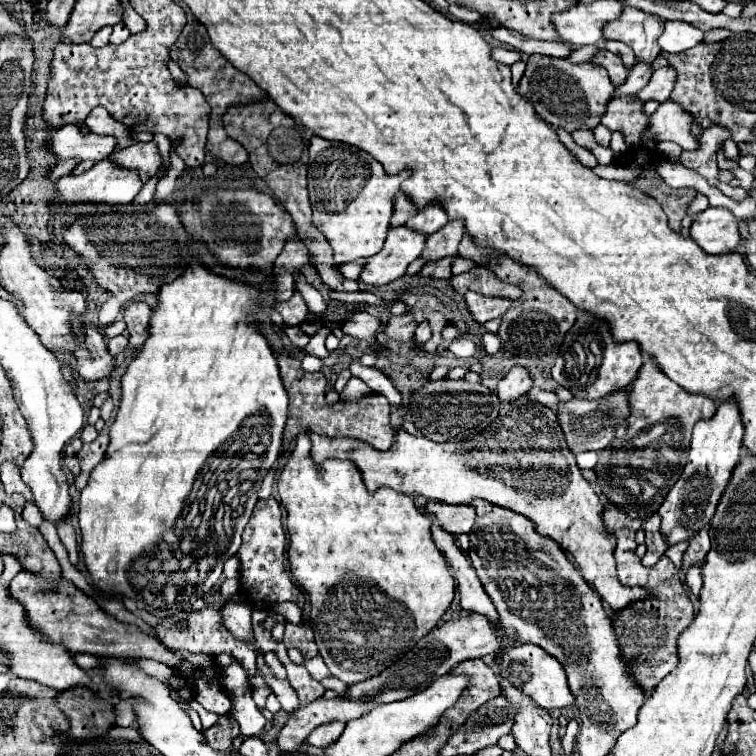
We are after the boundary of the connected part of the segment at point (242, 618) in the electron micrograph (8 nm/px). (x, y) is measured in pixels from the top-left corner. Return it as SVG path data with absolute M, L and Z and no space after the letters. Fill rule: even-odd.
M226 602L220 616L224 630L228 630L234 638L248 642L248 646L256 648L254 628L252 628L252 608L248 604Z

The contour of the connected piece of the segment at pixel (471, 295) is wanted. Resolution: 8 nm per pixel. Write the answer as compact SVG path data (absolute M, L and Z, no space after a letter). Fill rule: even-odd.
M468 290L466 292L466 304L468 304L474 320L486 322L492 318L500 318L512 306L512 300L508 300L508 298L486 298L480 292Z

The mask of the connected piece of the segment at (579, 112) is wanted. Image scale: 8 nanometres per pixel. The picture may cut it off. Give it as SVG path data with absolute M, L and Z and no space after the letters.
M532 54L528 58L524 76L518 84L518 94L534 106L536 114L542 120L554 126L562 126L568 132L576 128L592 130L594 126L598 126L602 110L606 108L606 102L612 92L614 84L610 82L610 76L602 66L596 66L592 62L570 64L564 58L560 60L542 54Z

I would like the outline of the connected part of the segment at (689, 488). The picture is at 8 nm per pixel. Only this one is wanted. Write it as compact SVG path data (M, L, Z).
M726 398L724 402L720 402L712 418L698 420L694 424L688 464L684 466L680 480L672 486L672 490L658 508L662 516L662 534L666 536L668 544L688 540L692 532L696 532L712 520L718 498L722 496L722 490L726 488L726 482L730 480L730 474L738 464L742 452L742 436L742 416L738 410L738 402L734 398Z

